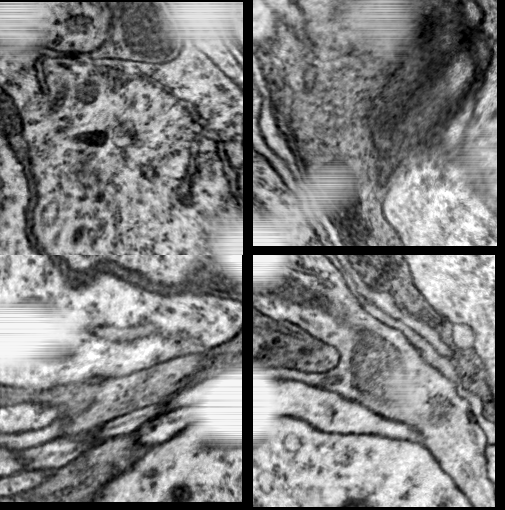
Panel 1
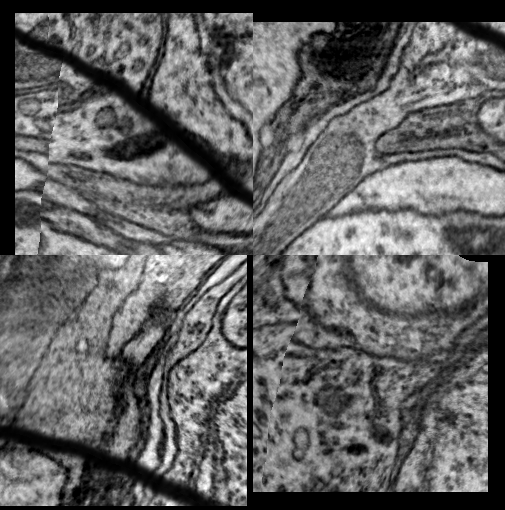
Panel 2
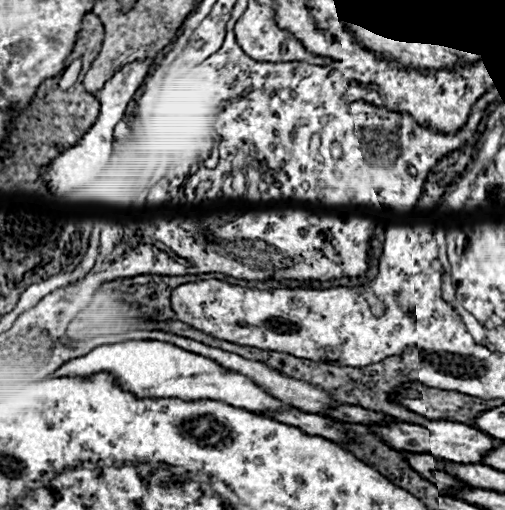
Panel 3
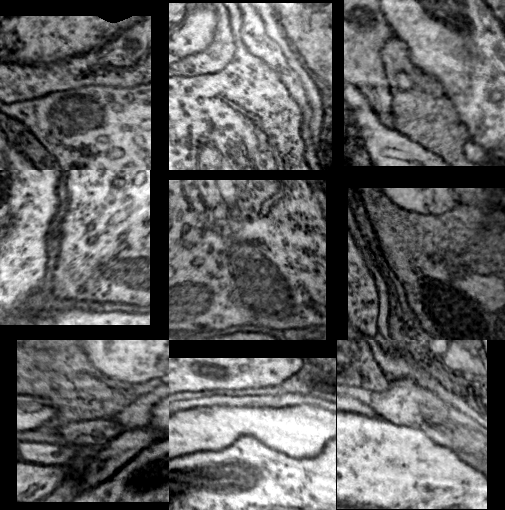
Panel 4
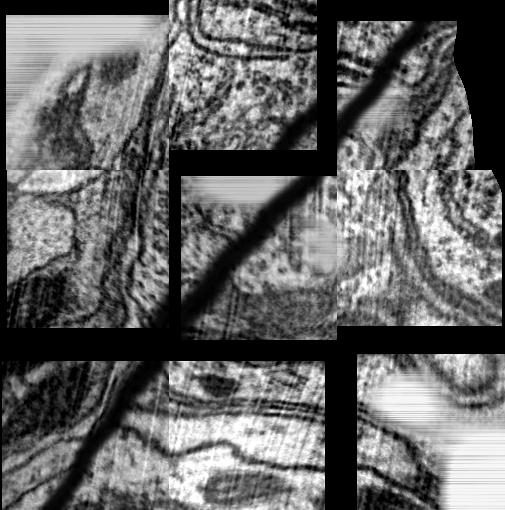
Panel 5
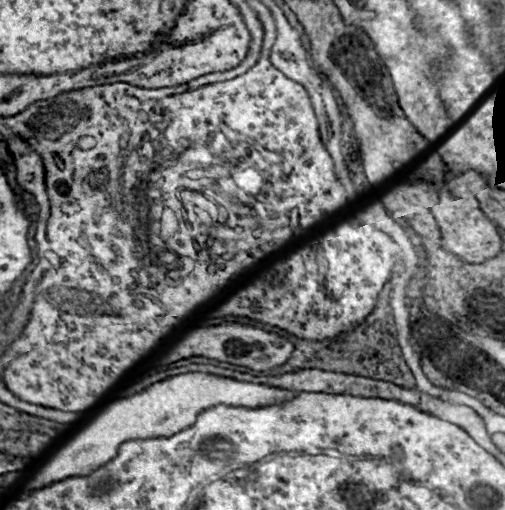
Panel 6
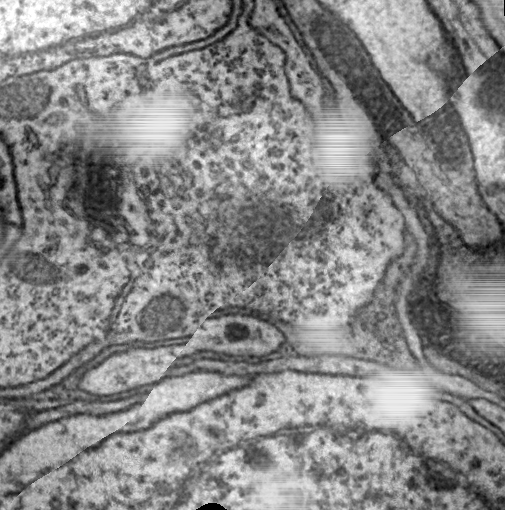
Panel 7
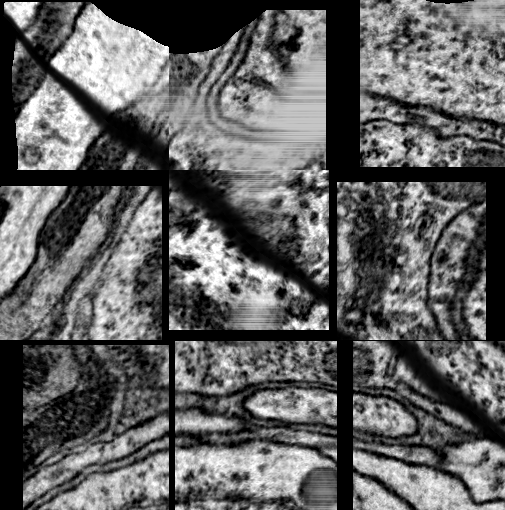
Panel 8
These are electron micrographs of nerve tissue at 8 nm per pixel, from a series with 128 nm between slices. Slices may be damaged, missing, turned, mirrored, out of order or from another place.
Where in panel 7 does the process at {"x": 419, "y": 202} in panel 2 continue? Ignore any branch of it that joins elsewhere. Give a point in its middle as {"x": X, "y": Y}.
{"x": 54, "y": 450}

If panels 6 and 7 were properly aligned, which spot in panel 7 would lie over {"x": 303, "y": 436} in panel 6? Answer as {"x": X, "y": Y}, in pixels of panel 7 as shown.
{"x": 299, "y": 416}

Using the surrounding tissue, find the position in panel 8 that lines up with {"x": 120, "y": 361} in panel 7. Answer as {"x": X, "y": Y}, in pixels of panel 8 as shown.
{"x": 385, "y": 399}

